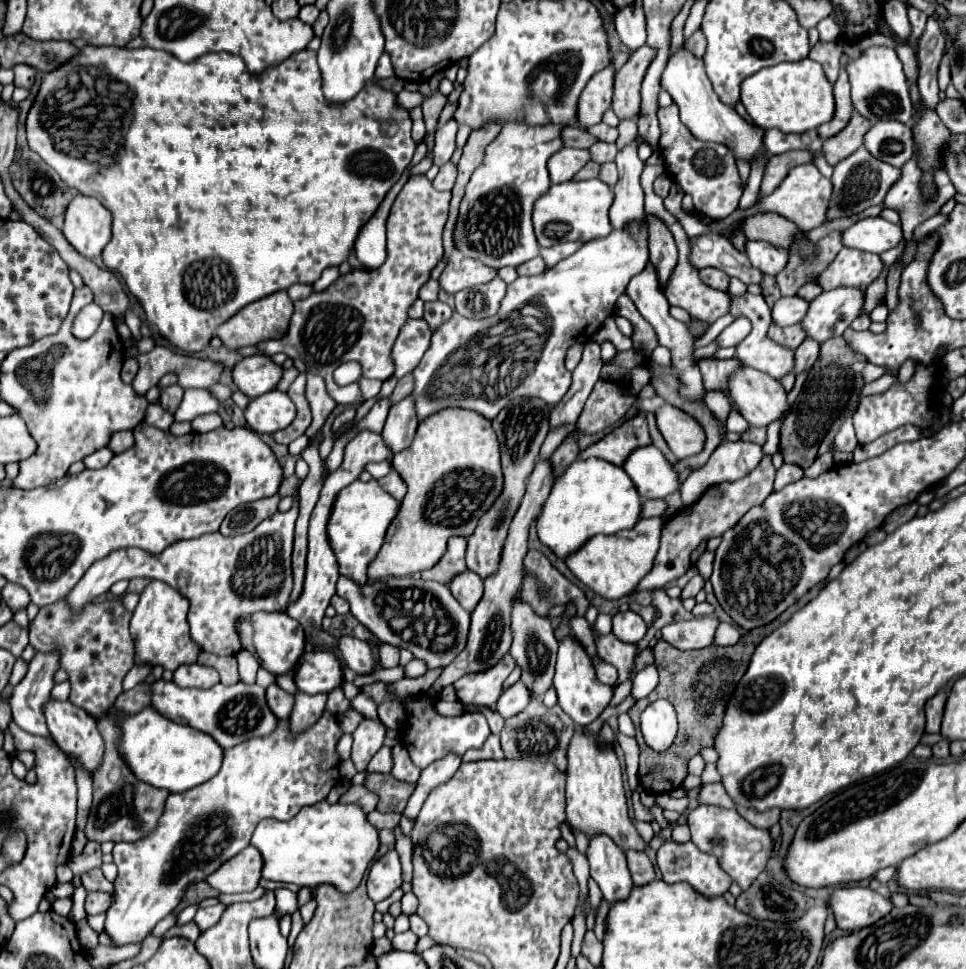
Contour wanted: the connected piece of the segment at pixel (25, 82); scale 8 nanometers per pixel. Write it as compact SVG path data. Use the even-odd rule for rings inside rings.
M17 64L13 66L13 72L15 72L15 86L21 86L21 88L29 88L33 84L33 68L27 66L27 64Z

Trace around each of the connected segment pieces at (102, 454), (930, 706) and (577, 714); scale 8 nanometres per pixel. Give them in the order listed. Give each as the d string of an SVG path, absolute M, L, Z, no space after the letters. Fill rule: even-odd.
M103 448L103 450L93 452L91 456L87 456L83 462L85 462L87 468L103 468L111 458L113 458L113 452L109 448Z
M943 690L927 700L927 704L925 704L925 714L927 714L927 728L925 730L927 732L939 732L945 700L947 700L947 694Z
M565 636L559 642L559 654L557 654L557 672L555 672L555 690L559 698L559 706L563 712L567 712L577 726L589 726L609 704L613 690L611 686L597 680L591 656L585 652L583 644L575 636Z

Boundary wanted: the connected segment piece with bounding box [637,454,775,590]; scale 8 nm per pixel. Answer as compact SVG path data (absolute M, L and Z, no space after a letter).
M765 454L755 470L751 470L745 478L735 480L735 482L719 482L713 484L703 492L703 496L691 506L685 508L683 512L671 516L665 520L663 530L661 530L661 548L655 558L653 570L639 582L637 590L657 590L665 588L669 582L681 578L689 568L691 568L691 552L703 542L721 536L729 528L733 528L741 516L763 502L771 492L773 492L773 478L775 478L775 468L771 462L771 456Z

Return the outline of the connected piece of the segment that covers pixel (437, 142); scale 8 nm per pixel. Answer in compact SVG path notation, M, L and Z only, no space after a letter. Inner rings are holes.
M453 118L435 132L435 140L433 140L435 166L443 166L449 162L451 154L455 152L455 134L457 134L457 124Z

